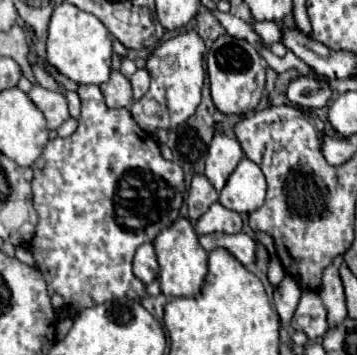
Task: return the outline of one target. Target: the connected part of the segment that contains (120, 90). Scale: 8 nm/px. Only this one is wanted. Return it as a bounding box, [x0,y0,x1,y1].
[101,72,133,108]

